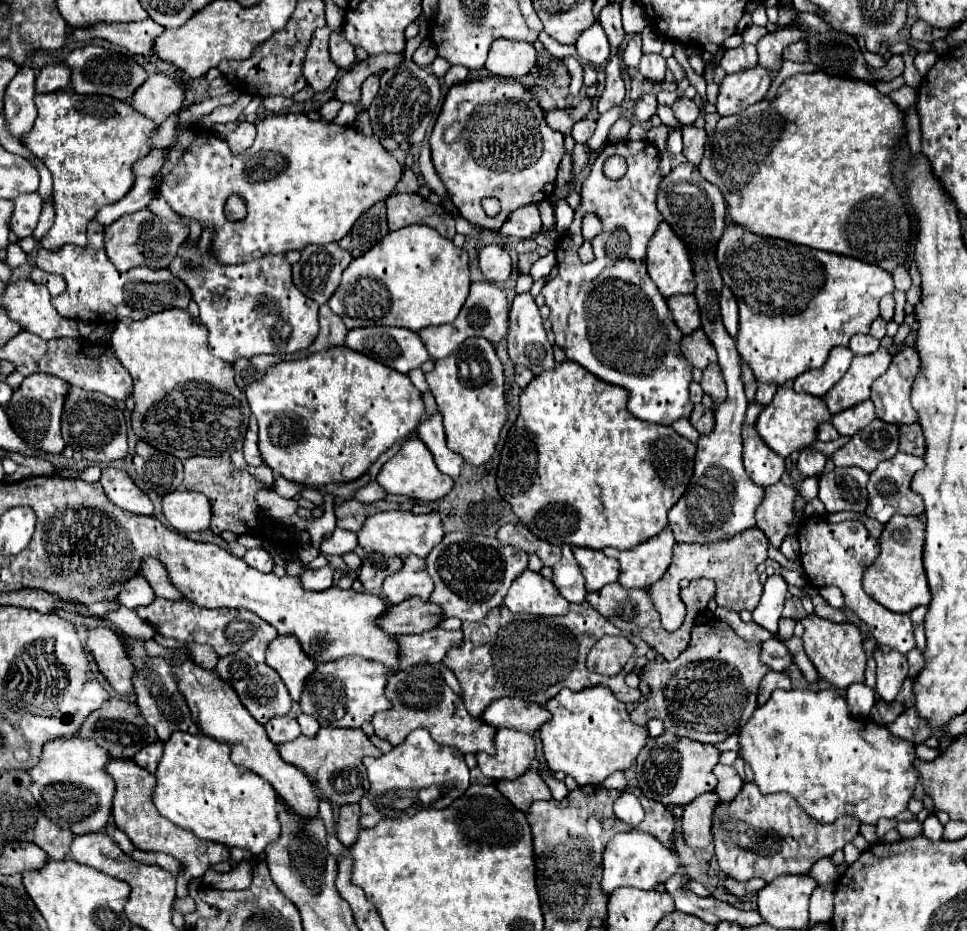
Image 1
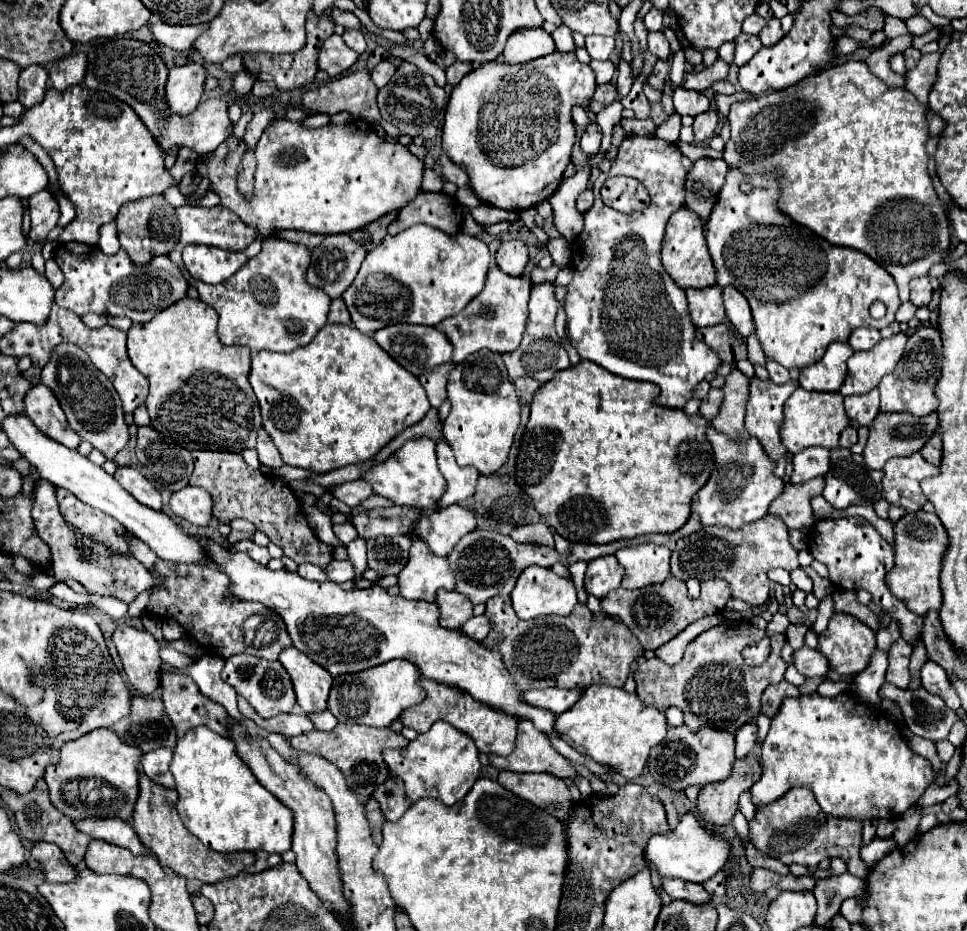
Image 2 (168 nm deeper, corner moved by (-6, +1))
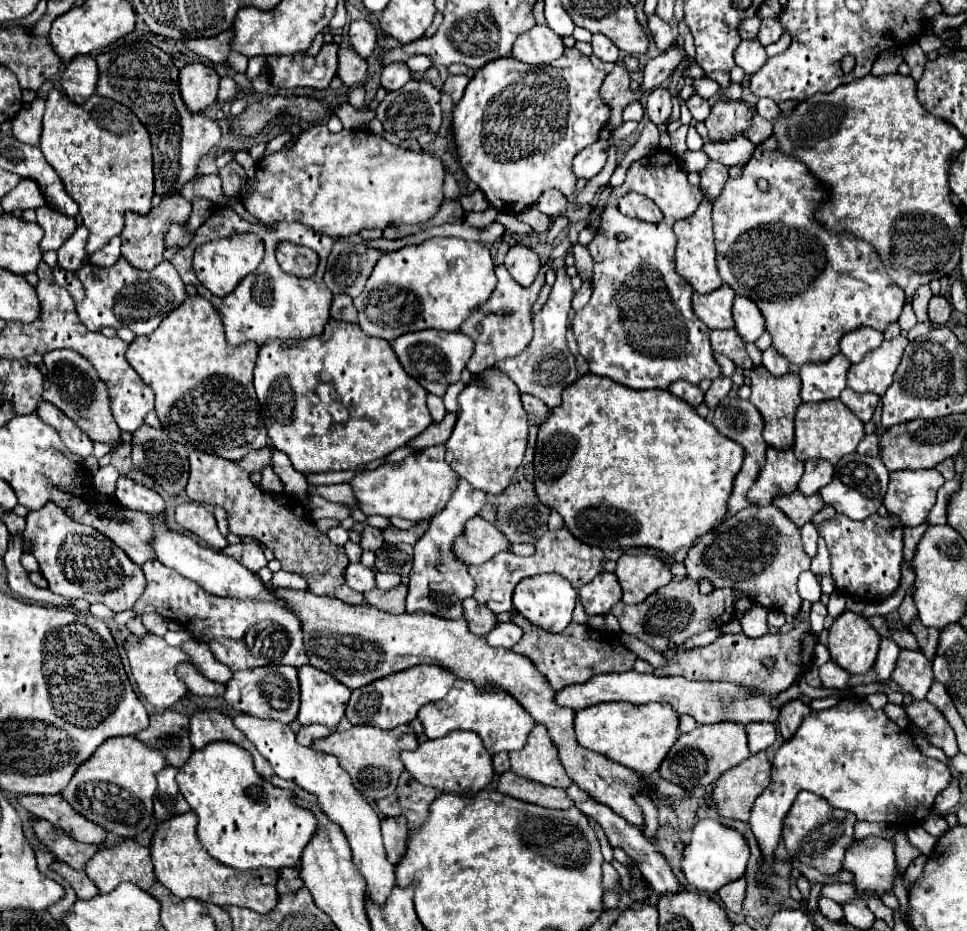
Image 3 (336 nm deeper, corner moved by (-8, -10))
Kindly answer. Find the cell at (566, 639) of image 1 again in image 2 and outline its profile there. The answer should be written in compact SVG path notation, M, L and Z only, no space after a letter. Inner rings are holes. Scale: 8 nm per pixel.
M496 596L486 602L486 612L484 612L492 624L492 632L486 636L484 646L500 652L504 666L508 672L514 676L516 686L524 692L528 688L588 688L590 684L608 684L622 688L626 678L628 678L628 668L630 664L638 658L644 656L644 648L638 642L638 638L628 630L626 624L614 622L612 618L604 614L592 614L586 604L576 604L572 614L568 616L544 616L536 620L520 620L516 612L512 610L510 598L508 596Z

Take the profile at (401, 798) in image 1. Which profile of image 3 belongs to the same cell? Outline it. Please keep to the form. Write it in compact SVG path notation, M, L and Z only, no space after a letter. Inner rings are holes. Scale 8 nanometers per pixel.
M452 731L442 739L428 739L416 751L402 751L400 757L404 761L406 771L410 771L414 779L444 793L476 793L482 791L494 777L492 755L486 751L480 735L474 731Z

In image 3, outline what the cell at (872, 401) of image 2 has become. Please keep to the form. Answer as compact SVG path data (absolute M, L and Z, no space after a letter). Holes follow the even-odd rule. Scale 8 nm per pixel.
M848 387L842 391L840 395L840 401L854 413L858 415L864 423L868 423L874 415L874 409L876 409L876 403L878 403L878 395L870 395L870 393L856 393L856 391L850 391Z

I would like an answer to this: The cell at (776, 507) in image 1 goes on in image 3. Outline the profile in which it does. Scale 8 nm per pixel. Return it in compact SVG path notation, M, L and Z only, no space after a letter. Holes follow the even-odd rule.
M798 489L792 491L790 495L778 495L778 499L774 499L774 505L780 507L798 527L810 523L812 517L824 507L820 495L806 497Z

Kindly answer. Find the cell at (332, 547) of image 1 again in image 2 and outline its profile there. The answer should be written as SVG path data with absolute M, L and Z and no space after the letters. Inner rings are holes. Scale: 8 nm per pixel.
M334 524L332 528L334 528L336 538L338 538L344 546L348 546L350 542L354 542L354 540L358 538L358 532L356 532L356 528L354 528L352 524Z

